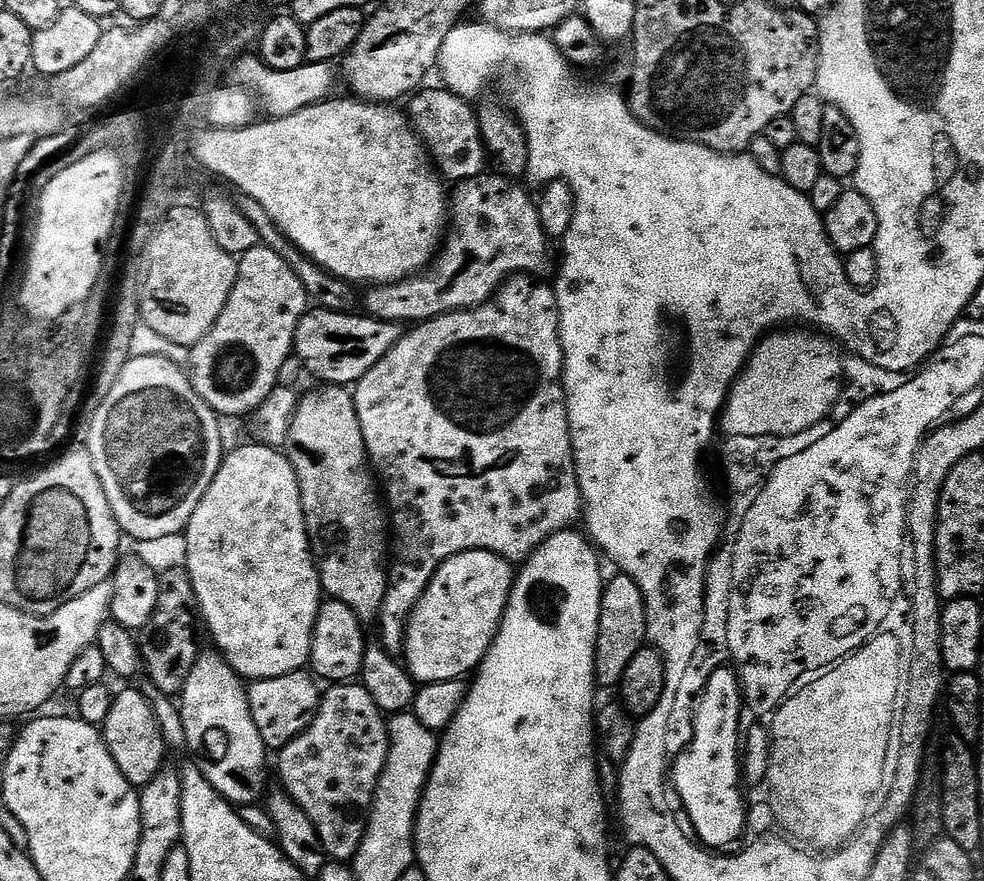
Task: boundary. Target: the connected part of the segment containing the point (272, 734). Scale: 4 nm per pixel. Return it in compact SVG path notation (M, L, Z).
M306 670L276 679L253 681L248 689L254 722L262 740L272 752L288 748L307 729L308 721L318 712L322 703L321 683L313 673Z

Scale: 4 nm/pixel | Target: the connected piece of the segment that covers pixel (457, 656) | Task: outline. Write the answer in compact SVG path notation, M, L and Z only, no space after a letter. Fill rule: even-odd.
M484 550L466 551L450 557L433 571L423 595L407 619L402 655L406 670L418 686L463 681L477 671L499 634L515 577L513 563Z

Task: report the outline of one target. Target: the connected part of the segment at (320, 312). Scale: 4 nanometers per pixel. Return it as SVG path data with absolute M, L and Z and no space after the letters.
M326 308L309 309L295 334L294 354L305 370L327 385L350 386L361 380L384 359L406 333L402 324L386 323L362 314L333 312Z

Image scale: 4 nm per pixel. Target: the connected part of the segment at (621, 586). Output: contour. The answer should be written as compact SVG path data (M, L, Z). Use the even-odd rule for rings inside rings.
M616 574L607 581L602 597L599 650L596 651L597 681L604 687L621 683L626 666L647 643L647 618L642 590L626 574Z

